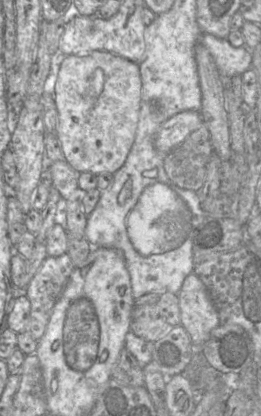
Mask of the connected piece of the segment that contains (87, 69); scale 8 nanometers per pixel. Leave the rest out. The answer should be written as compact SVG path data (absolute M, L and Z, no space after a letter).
M107 51L80 52L64 56L54 86L58 112L56 135L65 160L77 172L114 174L126 161L139 121L141 88L139 65Z

